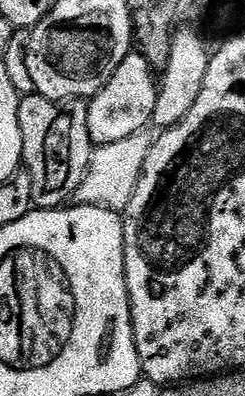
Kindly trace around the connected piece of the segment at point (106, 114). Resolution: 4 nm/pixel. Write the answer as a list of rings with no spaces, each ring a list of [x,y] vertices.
[[[130,52],[123,64],[115,68],[115,76],[107,80],[95,97],[88,99],[87,128],[94,147],[115,144],[115,140],[127,140],[127,136],[146,129],[153,121],[158,85],[155,71],[143,55]]]

